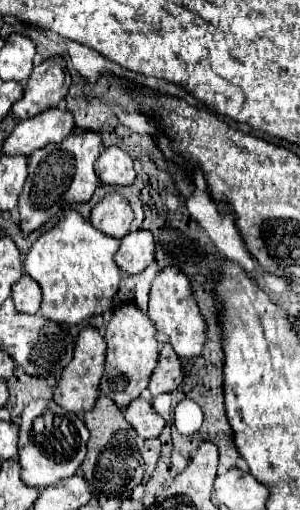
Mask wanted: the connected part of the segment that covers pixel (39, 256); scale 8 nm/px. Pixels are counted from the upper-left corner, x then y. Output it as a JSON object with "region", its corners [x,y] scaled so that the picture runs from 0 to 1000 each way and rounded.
{"region":[[[230,414],[177,445],[137,457],[90,492],[77,527],[130,555],[143,571],[143,622],[177,625],[203,637],[250,637],[283,622],[370,610],[377,582],[397,567],[403,547],[403,527],[377,512],[390,488],[397,473],[383,473],[377,465],[343,465],[343,457],[330,457],[297,437],[297,429],[263,422],[257,414]]]}

